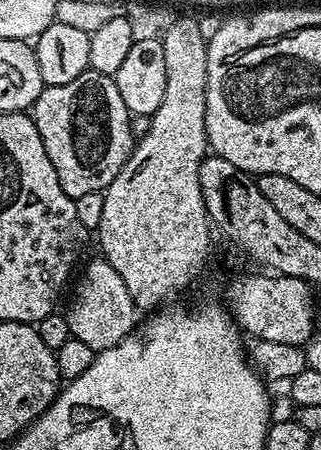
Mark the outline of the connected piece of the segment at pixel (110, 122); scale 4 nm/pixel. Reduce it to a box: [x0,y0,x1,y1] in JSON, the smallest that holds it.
[32,70,136,200]

